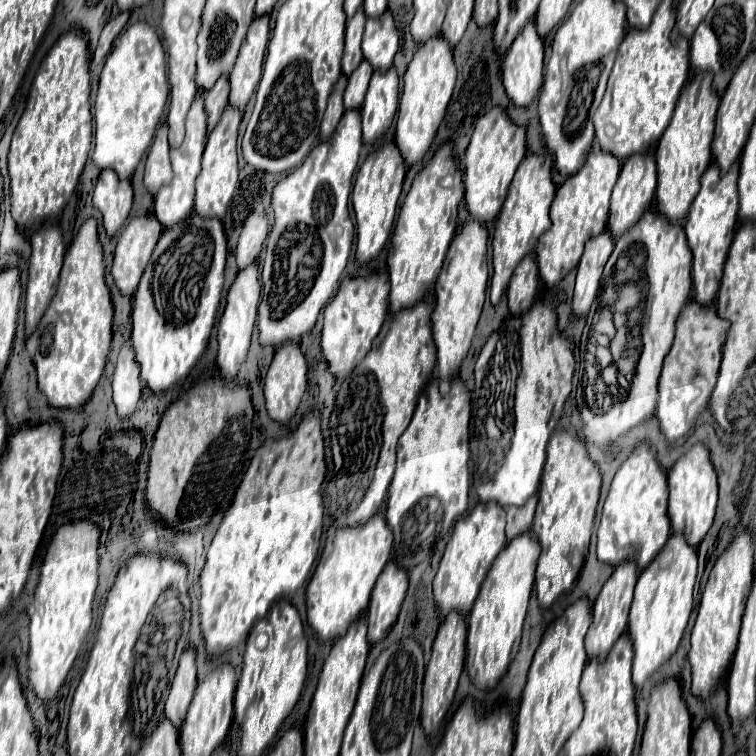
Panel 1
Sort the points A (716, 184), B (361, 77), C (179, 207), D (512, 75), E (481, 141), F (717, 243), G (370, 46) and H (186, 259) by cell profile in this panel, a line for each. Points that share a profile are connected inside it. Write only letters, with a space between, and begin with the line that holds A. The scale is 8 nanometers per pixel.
A F
B
C
D
E
G
H

